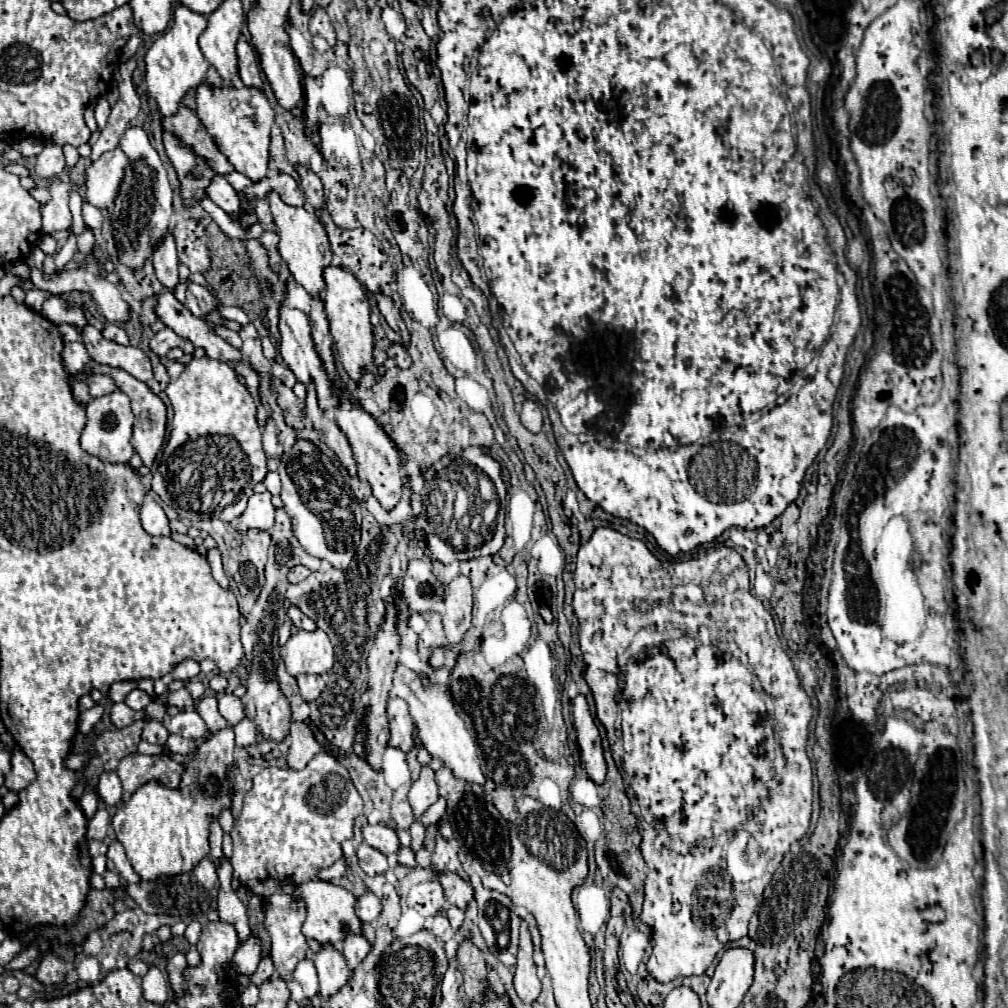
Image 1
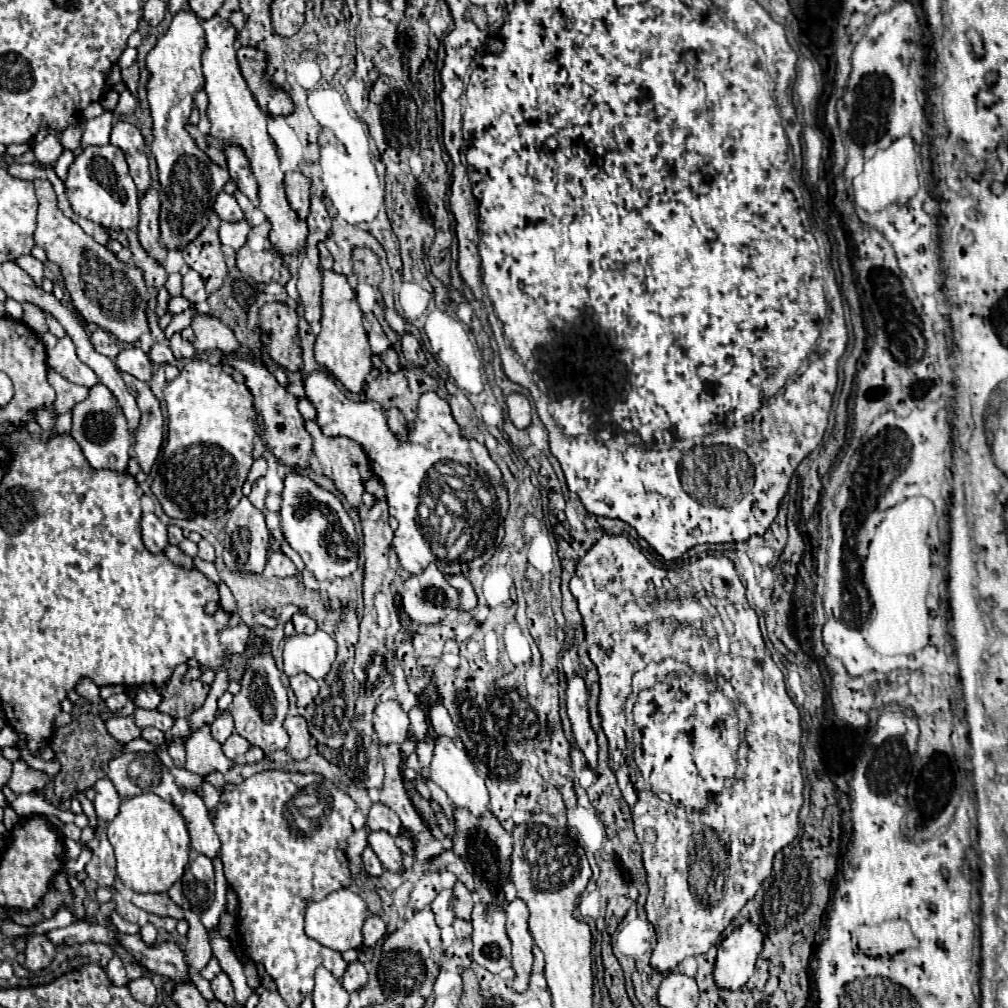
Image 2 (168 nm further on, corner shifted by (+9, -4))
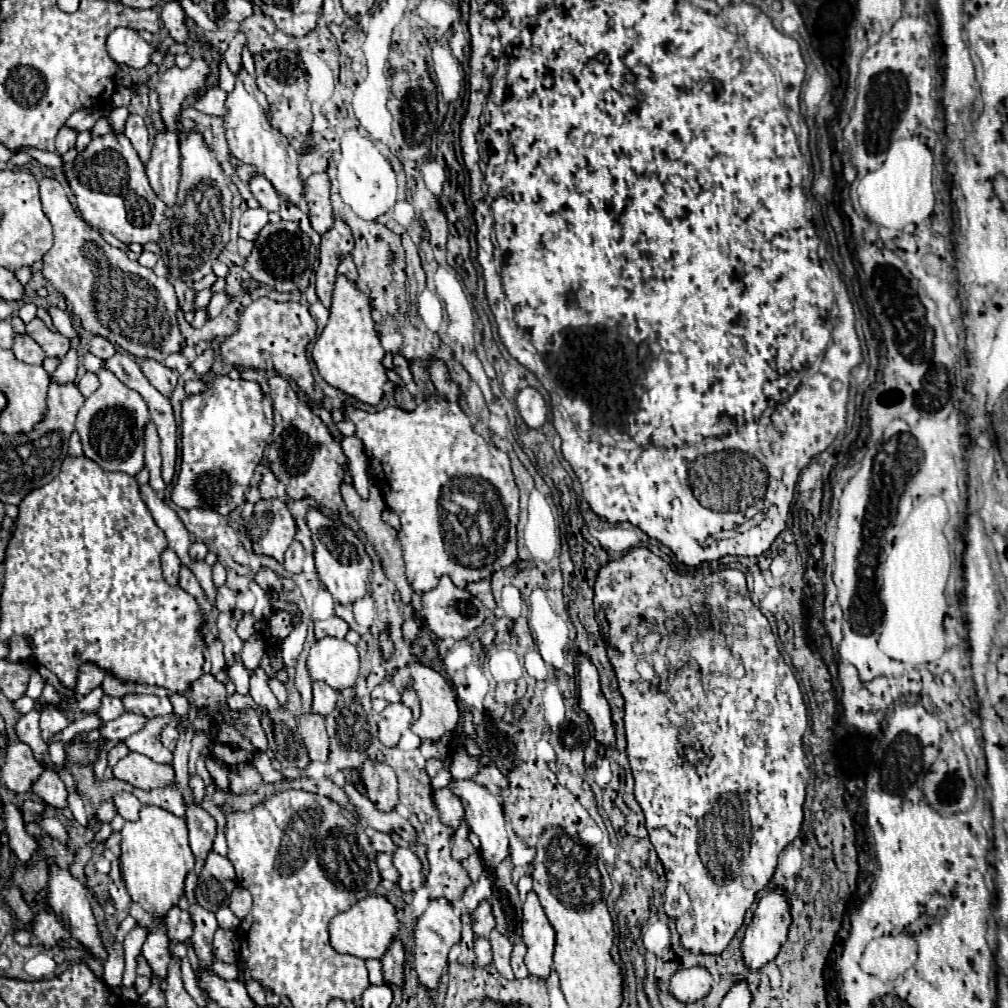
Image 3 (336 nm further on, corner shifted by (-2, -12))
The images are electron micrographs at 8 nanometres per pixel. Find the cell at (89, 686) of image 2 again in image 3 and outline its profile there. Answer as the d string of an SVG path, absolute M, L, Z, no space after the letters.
M90 662L78 666L78 682L76 682L74 692L80 694L80 696L92 692L96 686L102 684L104 674L106 674L106 672L104 672L102 668L98 668L96 664L90 664Z

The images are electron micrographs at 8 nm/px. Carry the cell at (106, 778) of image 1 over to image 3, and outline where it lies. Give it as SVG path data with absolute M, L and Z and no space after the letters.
M118 792L114 796L114 804L118 808L118 814L124 820L138 820L138 812L140 812L142 804L140 804L140 800L136 796L132 796L130 792Z

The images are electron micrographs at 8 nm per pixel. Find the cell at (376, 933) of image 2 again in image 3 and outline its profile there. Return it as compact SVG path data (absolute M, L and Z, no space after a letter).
M398 938L392 942L392 948L388 948L388 952L380 962L384 968L386 984L394 984L402 988L404 986L404 946Z

